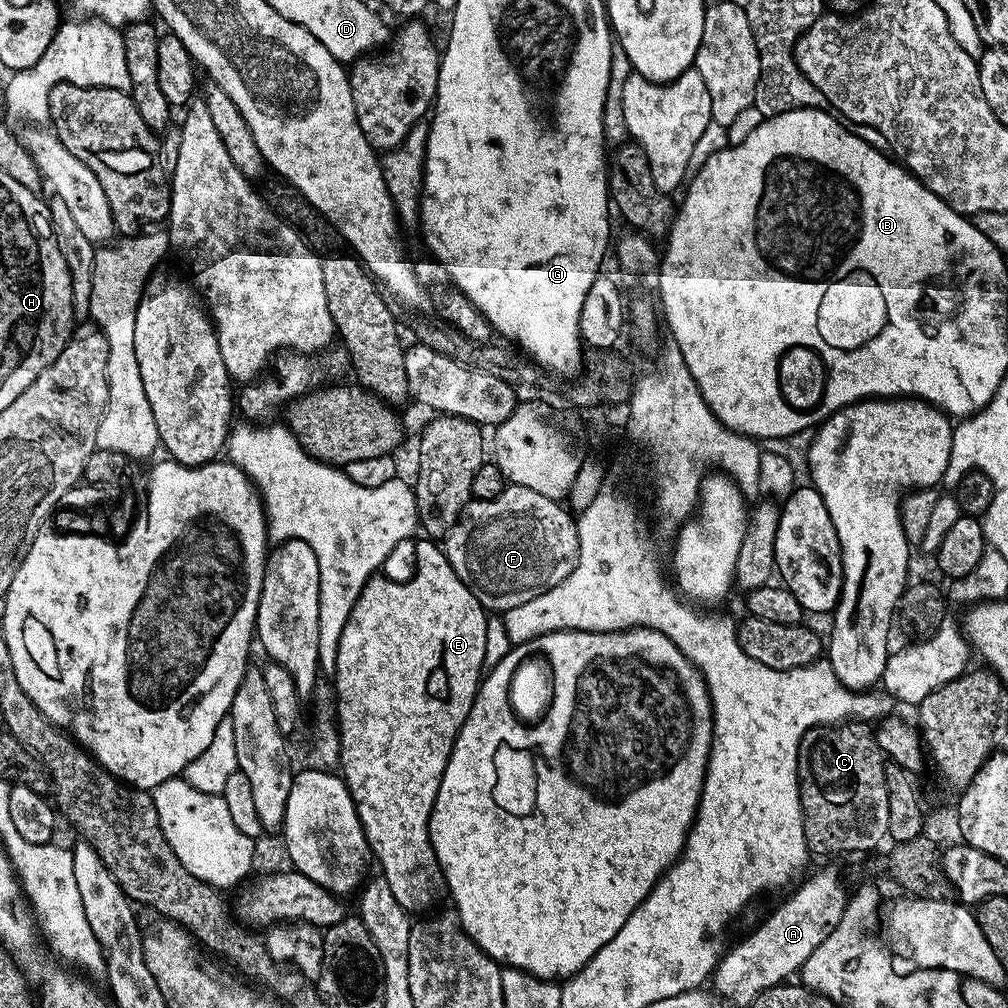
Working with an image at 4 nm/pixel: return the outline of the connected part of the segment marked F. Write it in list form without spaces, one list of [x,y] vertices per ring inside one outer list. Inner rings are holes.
[[[509,483],[494,498],[469,500],[454,526],[442,537],[442,547],[454,574],[458,574],[480,605],[489,613],[503,614],[514,606],[522,606],[522,602],[530,602],[530,598],[538,598],[538,594],[558,586],[570,574],[578,554],[578,530],[573,513],[561,501]]]

